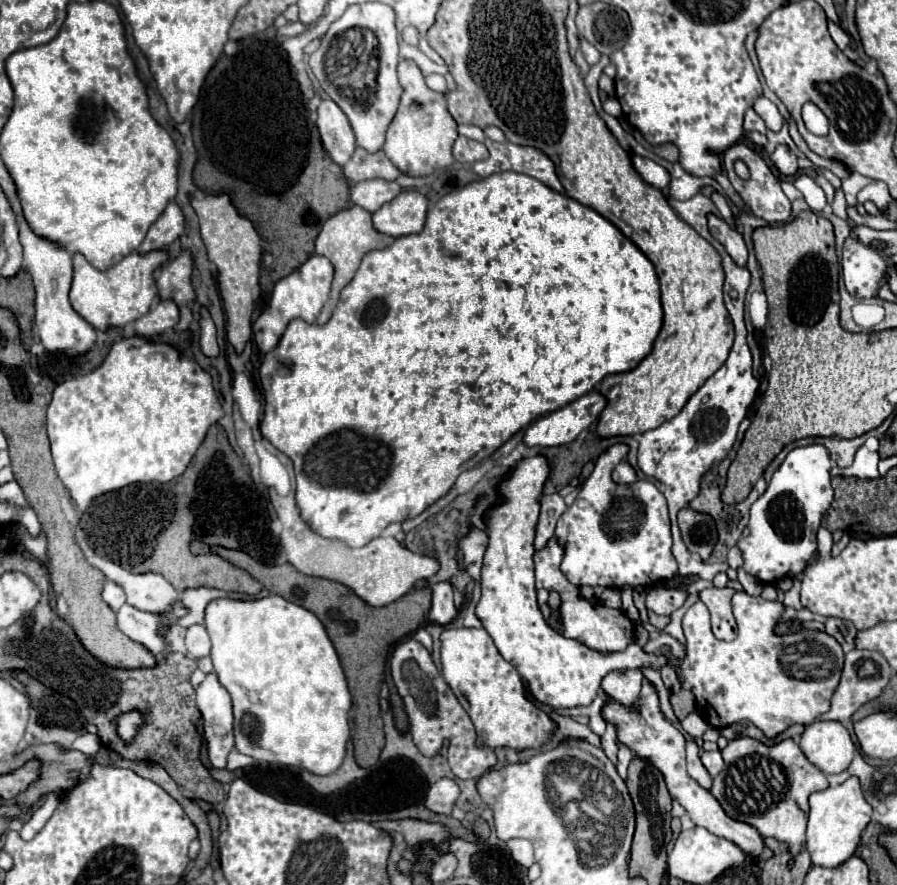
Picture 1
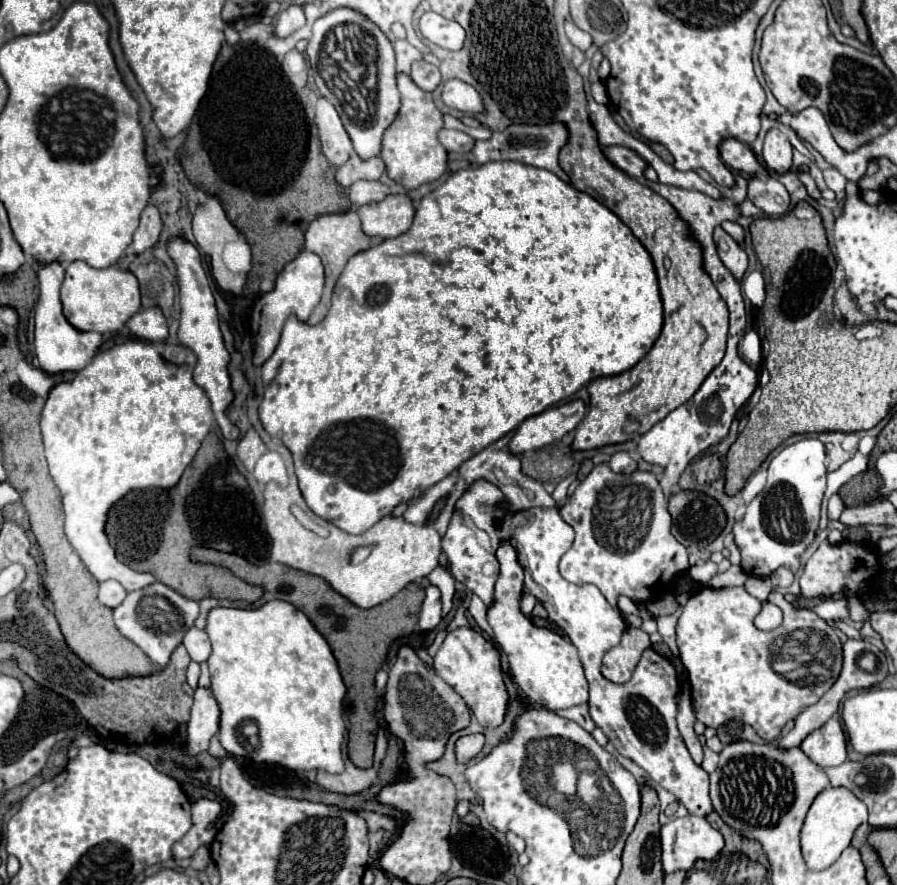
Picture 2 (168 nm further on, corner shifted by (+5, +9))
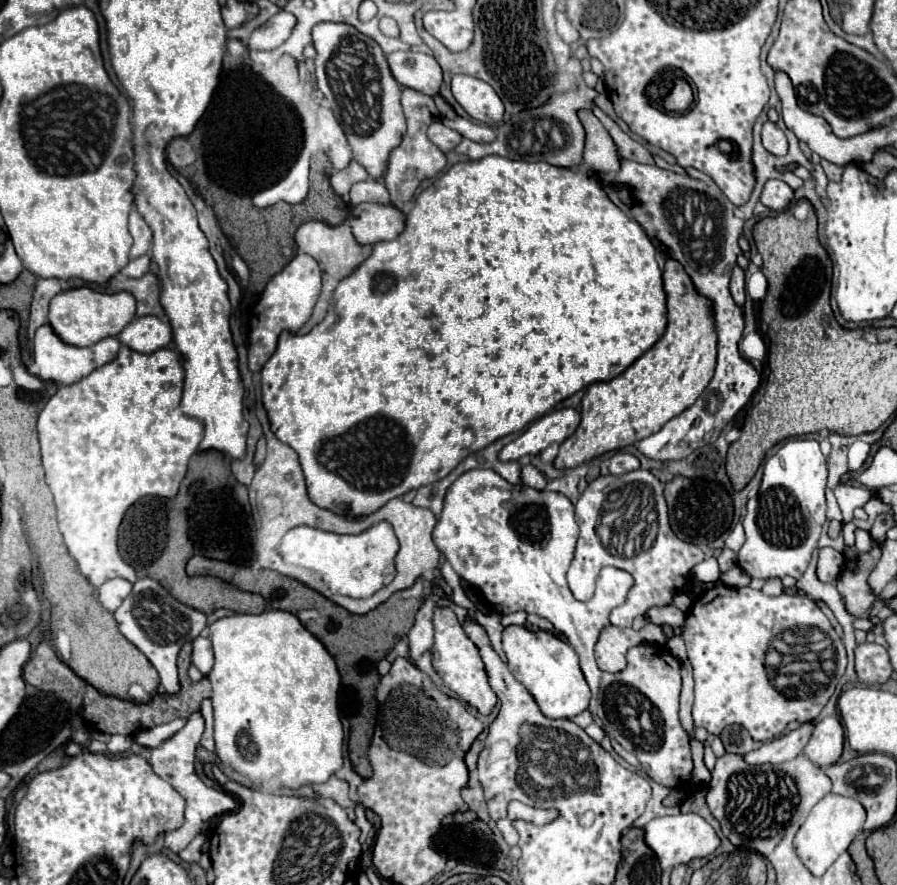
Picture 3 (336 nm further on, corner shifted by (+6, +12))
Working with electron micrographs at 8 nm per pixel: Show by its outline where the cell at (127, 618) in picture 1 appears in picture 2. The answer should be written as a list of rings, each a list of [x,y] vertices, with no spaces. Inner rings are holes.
[[[154,582],[152,586],[144,590],[130,592],[120,606],[114,608],[114,622],[116,628],[134,644],[138,644],[154,664],[166,666],[170,660],[172,650],[180,644],[184,630],[194,624],[198,614],[198,602],[190,600],[176,590],[168,588],[162,582]],[[180,612],[182,612],[182,624],[180,624]]]

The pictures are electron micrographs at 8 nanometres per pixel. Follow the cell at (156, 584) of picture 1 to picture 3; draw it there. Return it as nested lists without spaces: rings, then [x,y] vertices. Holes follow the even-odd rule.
[[[121,345],[119,355],[111,363],[95,369],[75,385],[61,387],[39,413],[37,433],[45,481],[55,497],[59,531],[69,555],[77,561],[79,571],[93,587],[113,577],[123,577],[131,583],[137,581],[135,569],[123,563],[117,551],[119,525],[137,499],[145,495],[173,499],[177,495],[179,483],[187,473],[187,461],[203,439],[203,425],[179,411],[183,379],[183,361],[173,349],[159,349],[151,355],[143,355]]]

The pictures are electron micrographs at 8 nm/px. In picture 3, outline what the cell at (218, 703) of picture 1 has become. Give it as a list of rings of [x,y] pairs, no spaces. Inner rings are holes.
[[[195,713],[189,717],[187,725],[177,731],[171,739],[163,741],[163,745],[155,747],[151,751],[151,767],[153,771],[163,779],[167,781],[173,789],[179,791],[179,795],[185,799],[185,823],[175,829],[175,831],[169,831],[163,835],[165,839],[165,847],[173,853],[179,853],[181,849],[185,849],[193,839],[195,835],[199,835],[201,827],[207,823],[211,817],[219,815],[219,813],[227,813],[227,811],[233,811],[235,809],[235,799],[231,795],[227,795],[225,791],[221,789],[209,789],[195,773],[195,747],[199,745],[199,739],[203,735],[203,727],[205,727],[205,721],[201,717],[201,713]]]

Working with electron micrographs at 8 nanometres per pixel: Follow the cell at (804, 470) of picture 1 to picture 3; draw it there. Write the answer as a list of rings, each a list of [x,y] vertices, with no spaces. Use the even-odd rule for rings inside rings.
[[[791,439],[779,451],[769,457],[763,469],[763,481],[761,489],[757,493],[757,503],[753,509],[747,509],[747,515],[743,519],[747,541],[737,553],[739,567],[749,575],[757,579],[771,579],[771,577],[785,577],[791,575],[799,579],[813,555],[813,549],[817,547],[821,527],[827,519],[827,501],[825,501],[825,487],[827,487],[827,461],[819,451],[819,443],[811,439]]]

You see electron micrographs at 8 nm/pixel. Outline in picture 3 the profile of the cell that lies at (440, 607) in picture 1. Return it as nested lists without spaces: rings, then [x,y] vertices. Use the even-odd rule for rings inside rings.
[[[427,597],[415,615],[415,625],[409,631],[409,655],[417,661],[433,645],[433,599]]]

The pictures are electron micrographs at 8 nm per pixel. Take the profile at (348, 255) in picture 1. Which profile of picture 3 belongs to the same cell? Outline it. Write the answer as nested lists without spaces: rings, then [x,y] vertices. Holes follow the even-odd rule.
[[[321,221],[303,223],[303,225],[297,229],[297,233],[295,233],[295,243],[297,243],[297,247],[299,247],[303,253],[311,255],[311,257],[319,263],[321,273],[323,273],[323,291],[321,291],[321,297],[319,297],[315,309],[313,309],[311,319],[309,319],[309,321],[305,323],[305,327],[299,331],[301,335],[305,335],[305,333],[309,333],[317,323],[323,321],[323,317],[325,317],[325,313],[327,313],[329,299],[331,299],[335,287],[339,285],[341,279],[349,277],[349,275],[371,255],[371,247],[369,247],[369,245],[359,245],[359,243],[353,239],[351,227],[349,227],[347,223],[341,223],[341,225],[337,225],[337,227],[331,227],[331,225],[321,223]]]

